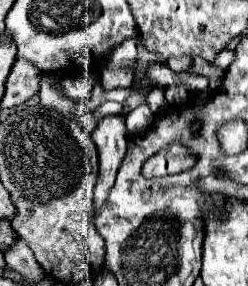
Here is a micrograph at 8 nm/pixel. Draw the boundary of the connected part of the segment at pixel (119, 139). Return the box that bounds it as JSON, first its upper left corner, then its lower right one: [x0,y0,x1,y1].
[93,116,127,210]

